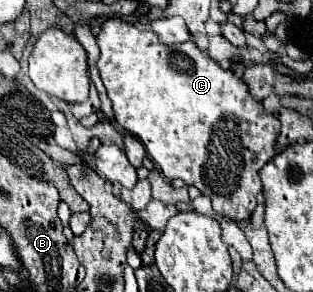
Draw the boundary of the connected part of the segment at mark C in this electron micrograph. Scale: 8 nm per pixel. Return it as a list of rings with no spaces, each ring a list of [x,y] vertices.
[[[107,19],[103,25],[101,25],[101,31],[97,35],[97,45],[101,49],[101,57],[97,61],[97,69],[101,73],[101,81],[107,89],[107,95],[113,103],[113,113],[115,113],[115,119],[117,123],[127,129],[131,135],[135,135],[143,145],[145,149],[149,151],[149,157],[155,161],[155,165],[161,169],[161,173],[167,177],[167,179],[183,179],[187,185],[195,185],[203,195],[209,195],[211,201],[213,201],[213,209],[217,211],[217,215],[221,217],[229,217],[231,221],[245,221],[253,215],[255,207],[257,207],[257,199],[255,199],[255,193],[261,191],[261,179],[259,179],[259,171],[263,169],[263,165],[269,163],[269,159],[275,155],[275,139],[279,135],[279,119],[265,113],[263,105],[255,99],[251,99],[249,91],[247,91],[247,85],[237,79],[231,71],[225,71],[221,69],[209,55],[201,53],[197,49],[197,45],[193,41],[185,41],[185,43],[175,43],[175,45],[165,45],[159,41],[159,35],[155,31],[143,31],[127,21],[121,21],[121,19]]]

